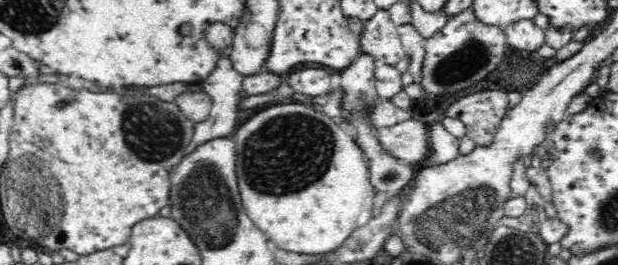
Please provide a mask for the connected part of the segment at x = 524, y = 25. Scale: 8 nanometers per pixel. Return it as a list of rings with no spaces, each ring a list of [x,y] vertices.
[[[524,20],[509,25],[503,29],[506,35],[506,42],[515,51],[530,51],[535,53],[545,45],[545,31],[535,27],[533,20]]]

